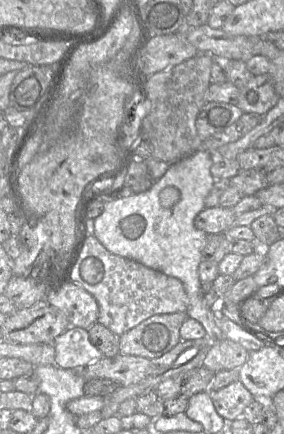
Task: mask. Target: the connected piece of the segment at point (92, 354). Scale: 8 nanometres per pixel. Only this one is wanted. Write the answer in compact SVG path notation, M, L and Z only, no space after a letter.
M70 327L55 338L55 365L62 369L81 370L104 357L91 343L88 330Z

